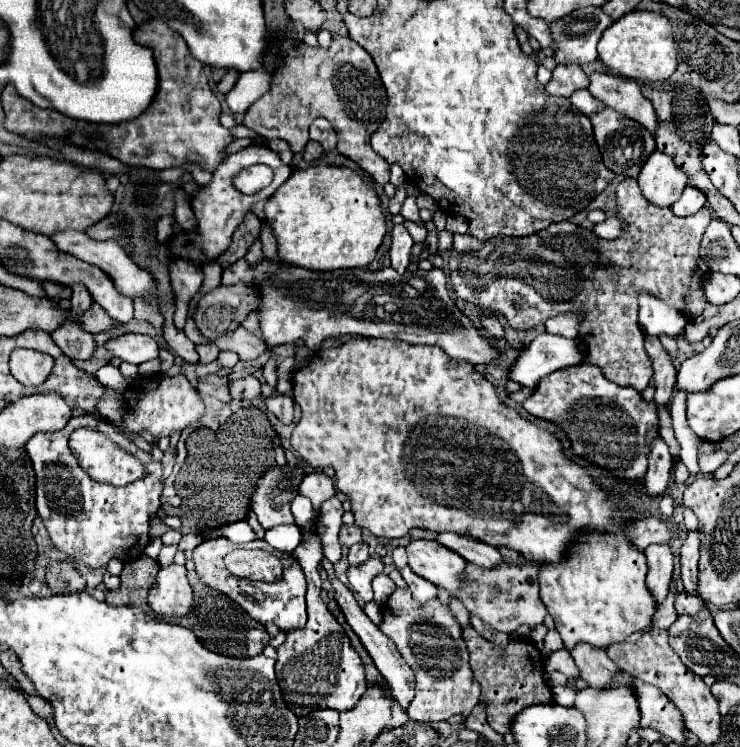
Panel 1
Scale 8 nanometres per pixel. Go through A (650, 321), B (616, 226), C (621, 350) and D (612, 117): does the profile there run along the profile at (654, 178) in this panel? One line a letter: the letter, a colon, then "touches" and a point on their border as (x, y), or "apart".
A: apart
B: apart
C: touches (647, 200)
D: touches (644, 162)

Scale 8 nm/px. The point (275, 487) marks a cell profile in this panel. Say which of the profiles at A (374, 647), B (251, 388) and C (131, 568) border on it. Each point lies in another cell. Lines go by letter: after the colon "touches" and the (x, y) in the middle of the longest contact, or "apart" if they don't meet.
A: apart
B: apart
C: apart

